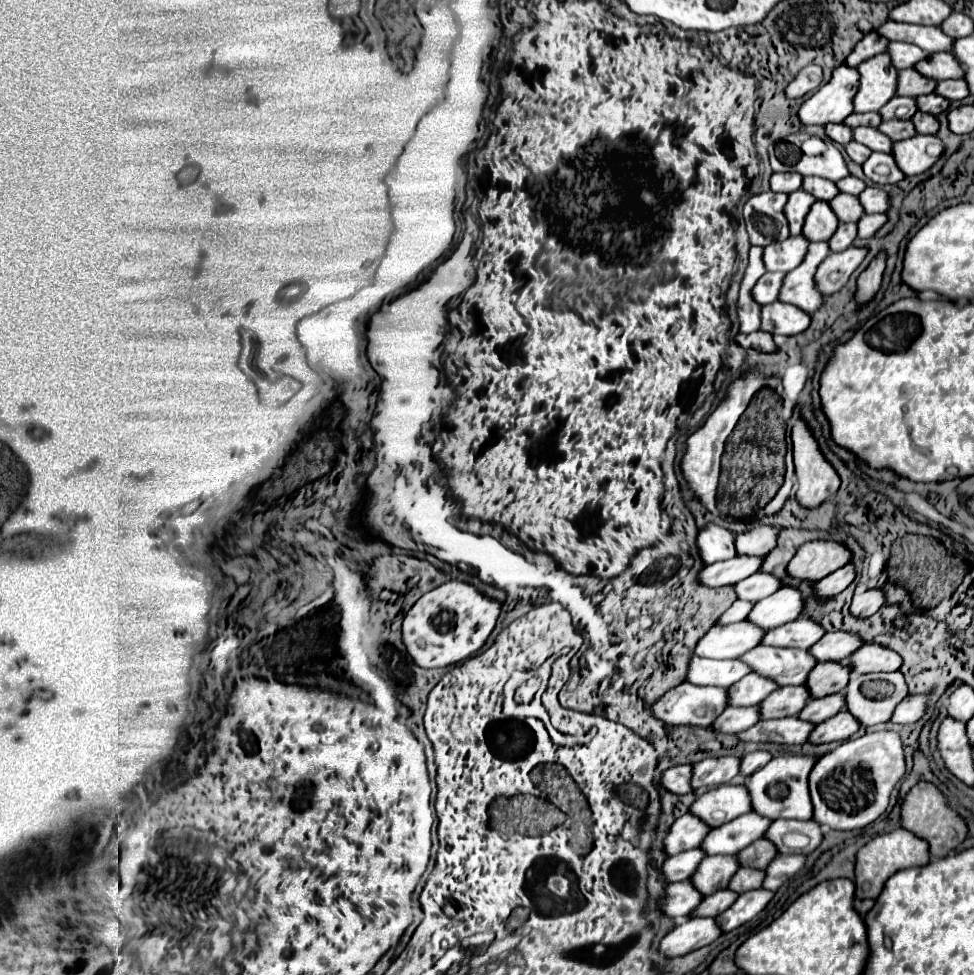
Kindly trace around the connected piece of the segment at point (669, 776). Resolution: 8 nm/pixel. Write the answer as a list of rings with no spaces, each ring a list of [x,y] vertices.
[[[680,765],[680,767],[672,767],[668,769],[662,777],[660,777],[660,787],[666,789],[666,791],[672,791],[672,793],[690,793],[692,787],[690,787],[690,781],[692,781],[692,765]]]

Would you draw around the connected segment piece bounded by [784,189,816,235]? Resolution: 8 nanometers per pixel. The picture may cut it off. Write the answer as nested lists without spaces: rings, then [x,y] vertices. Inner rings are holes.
[[[798,189],[796,193],[790,193],[788,209],[784,213],[788,213],[788,223],[790,223],[790,233],[792,235],[802,235],[802,227],[804,227],[808,209],[812,207],[814,201],[816,201],[816,197],[812,197],[804,189]]]

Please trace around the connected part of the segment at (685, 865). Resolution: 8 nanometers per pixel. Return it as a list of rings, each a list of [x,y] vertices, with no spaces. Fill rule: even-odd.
[[[690,849],[670,857],[662,867],[666,881],[684,881],[684,877],[692,877],[706,857],[708,855],[702,849]]]

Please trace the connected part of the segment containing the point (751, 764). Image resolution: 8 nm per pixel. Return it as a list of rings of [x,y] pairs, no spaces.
[[[754,751],[754,753],[748,753],[744,755],[744,765],[740,769],[742,775],[752,775],[754,771],[762,769],[768,761],[772,759],[772,755],[768,751]]]

